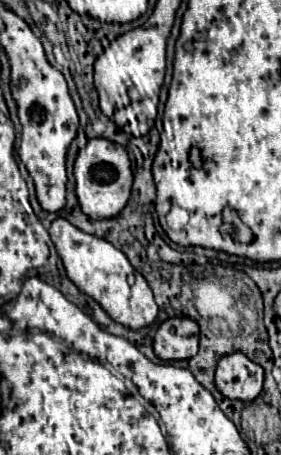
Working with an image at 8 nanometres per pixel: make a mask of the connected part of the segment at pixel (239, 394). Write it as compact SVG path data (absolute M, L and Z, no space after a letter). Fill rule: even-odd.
M230 353L218 361L216 387L228 399L254 401L262 391L264 371L244 353Z

